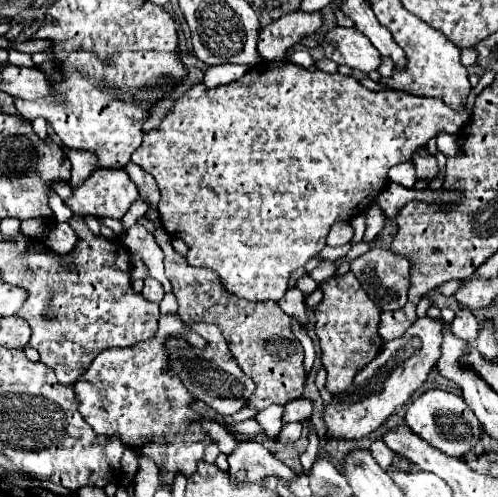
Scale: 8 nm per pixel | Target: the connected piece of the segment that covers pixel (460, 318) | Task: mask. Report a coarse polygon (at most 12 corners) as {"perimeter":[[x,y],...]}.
{"perimeter":[[467,307],[455,311],[451,331],[473,343],[479,323]]}

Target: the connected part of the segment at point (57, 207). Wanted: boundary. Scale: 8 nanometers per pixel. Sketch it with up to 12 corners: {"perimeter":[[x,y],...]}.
{"perimeter":[[55,191],[49,193],[49,207],[57,221],[71,221],[69,209]]}

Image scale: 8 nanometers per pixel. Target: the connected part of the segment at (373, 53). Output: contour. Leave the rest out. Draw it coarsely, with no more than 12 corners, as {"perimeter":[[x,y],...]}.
{"perimeter":[[357,29],[325,35],[327,59],[363,73],[377,71],[381,55]]}

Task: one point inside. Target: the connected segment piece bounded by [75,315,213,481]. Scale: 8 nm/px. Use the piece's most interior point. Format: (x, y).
(132, 393)

